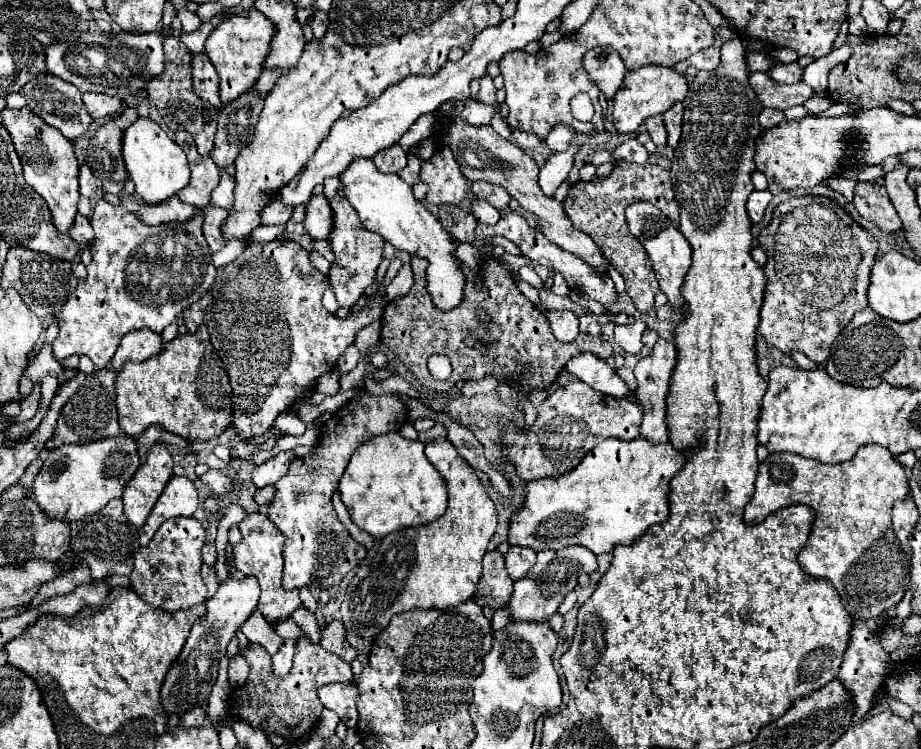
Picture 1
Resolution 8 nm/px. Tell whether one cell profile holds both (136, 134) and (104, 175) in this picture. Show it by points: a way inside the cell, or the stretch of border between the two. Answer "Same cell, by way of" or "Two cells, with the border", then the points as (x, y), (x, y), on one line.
Two cells, with the border (128, 176), (128, 171), (122, 154), (122, 140), (125, 131), (127, 130), (127, 127), (130, 127), (134, 123), (134, 120), (137, 120), (138, 118)

